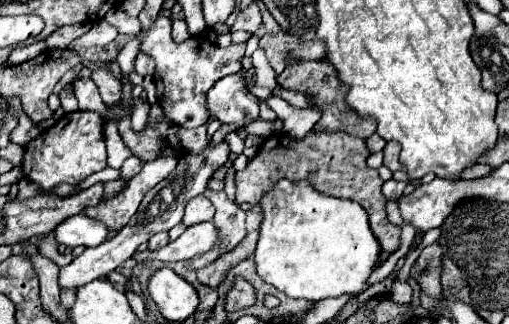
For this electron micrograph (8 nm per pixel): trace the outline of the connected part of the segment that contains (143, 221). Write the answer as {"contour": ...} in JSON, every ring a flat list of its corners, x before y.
{"contour":[[221,140,219,144,209,142,201,154,189,154,189,152,183,154,179,158,177,168,173,170,173,174,169,178,165,178,163,182,159,182,155,188,151,188,145,194,137,214,129,220,129,224,119,234,111,236,109,242,103,242,97,248,91,248,91,254,81,254,71,264,67,264,59,270,59,286,61,288,77,288,77,286,89,284,91,280,103,278,105,274,115,270,119,264,129,260,133,256,133,252,143,242,147,242,153,234,163,232,163,230,171,230,175,224,181,224,185,204,191,198,195,198,197,194,205,192,207,182,213,178,215,170,229,160,229,154,231,154,231,150,229,150,229,144,225,140]]}

